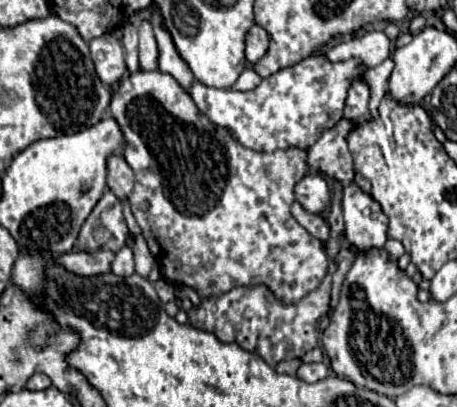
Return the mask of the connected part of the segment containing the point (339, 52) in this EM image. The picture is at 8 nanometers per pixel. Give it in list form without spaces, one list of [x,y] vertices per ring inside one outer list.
[[[371,31],[331,47],[329,51],[325,51],[325,59],[335,63],[335,61],[347,61],[357,57],[367,67],[375,67],[389,57],[389,51],[391,51],[391,41],[387,39],[387,35],[381,31]]]

